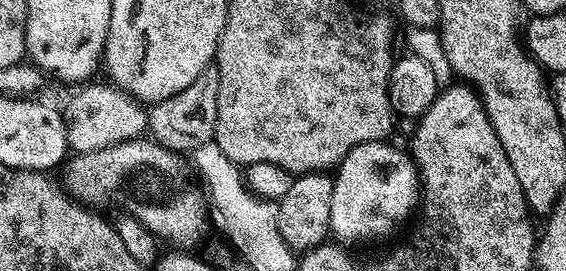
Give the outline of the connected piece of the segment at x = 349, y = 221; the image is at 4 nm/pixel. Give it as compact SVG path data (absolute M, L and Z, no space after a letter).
M377 142L358 146L350 150L335 169L334 198L330 198L330 232L341 245L380 240L390 235L415 208L417 211L422 185L416 161L405 149L403 152L390 145Z

